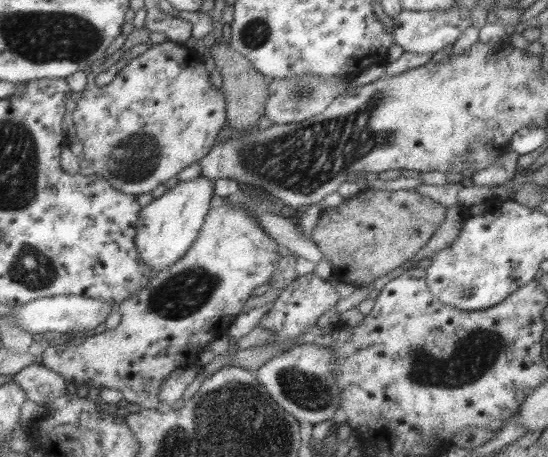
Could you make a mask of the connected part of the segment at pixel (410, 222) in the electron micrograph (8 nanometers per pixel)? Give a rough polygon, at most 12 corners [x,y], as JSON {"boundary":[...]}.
{"boundary":[[361,188],[310,239],[363,287],[411,259],[445,207]]}

